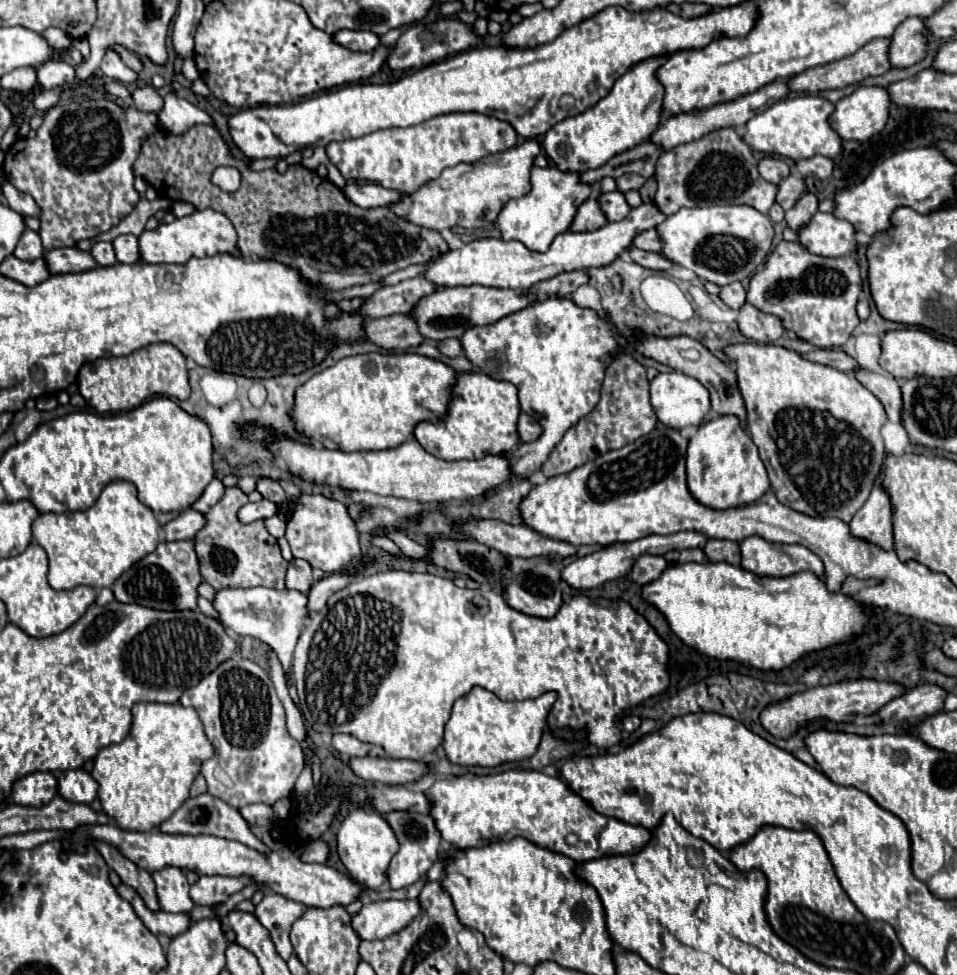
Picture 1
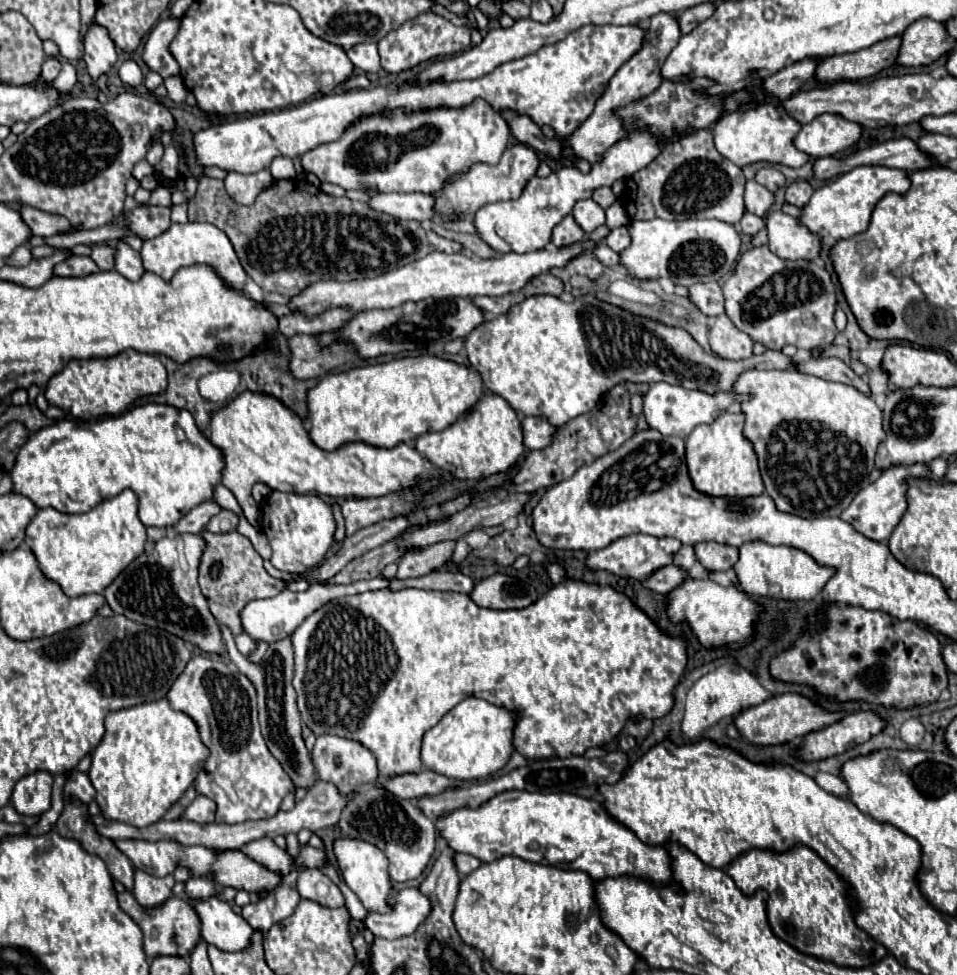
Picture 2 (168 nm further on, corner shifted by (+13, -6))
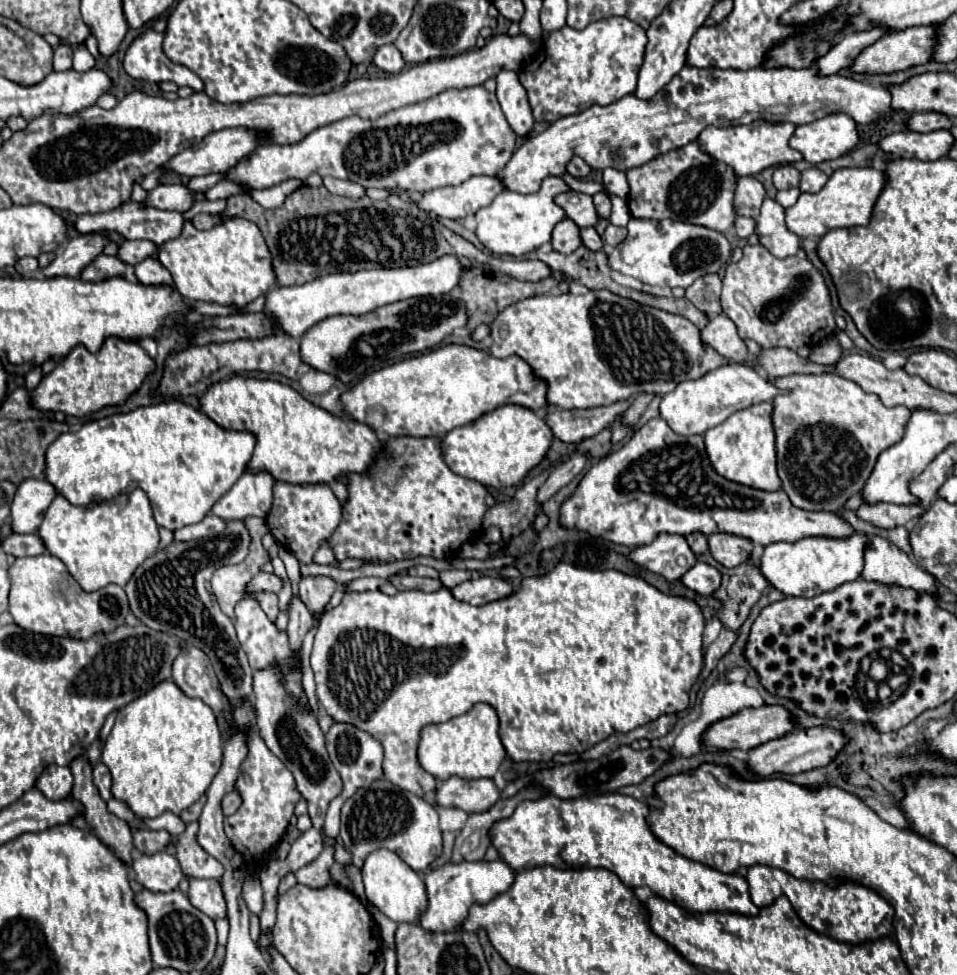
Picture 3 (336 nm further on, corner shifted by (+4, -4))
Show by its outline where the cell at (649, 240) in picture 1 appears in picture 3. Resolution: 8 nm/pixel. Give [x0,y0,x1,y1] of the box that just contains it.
[604,225,626,247]

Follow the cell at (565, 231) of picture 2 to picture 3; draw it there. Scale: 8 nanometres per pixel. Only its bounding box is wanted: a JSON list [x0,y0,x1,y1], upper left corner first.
[552,219,582,253]

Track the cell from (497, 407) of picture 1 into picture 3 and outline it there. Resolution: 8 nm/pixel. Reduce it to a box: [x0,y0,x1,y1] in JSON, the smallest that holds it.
[442,405,552,487]

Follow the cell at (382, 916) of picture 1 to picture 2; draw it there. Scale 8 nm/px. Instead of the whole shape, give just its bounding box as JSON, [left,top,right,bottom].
[365,887,431,939]

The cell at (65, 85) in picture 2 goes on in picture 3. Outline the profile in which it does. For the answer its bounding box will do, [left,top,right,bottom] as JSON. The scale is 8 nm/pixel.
[74,45,96,71]

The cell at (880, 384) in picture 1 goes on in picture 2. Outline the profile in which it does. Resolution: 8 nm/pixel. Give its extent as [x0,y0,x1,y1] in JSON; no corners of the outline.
[793,357,869,393]

